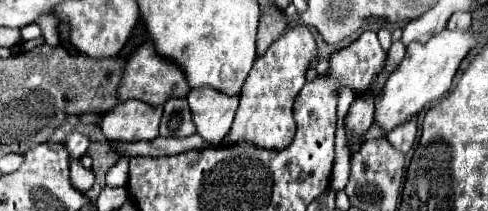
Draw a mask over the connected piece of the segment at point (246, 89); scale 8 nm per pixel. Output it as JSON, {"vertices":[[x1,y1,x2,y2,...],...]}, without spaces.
{"vertices":[[294,26,294,28,286,28,284,36,274,40,270,44,270,48,266,50,264,56,260,56,248,78,246,78,246,86,242,86,242,92,240,92,240,106,236,110,236,118,234,118,234,126,230,130,230,134,226,136,226,144,236,144,236,142,254,142,258,144,260,148,268,148,268,150,282,150,286,148,292,138,294,138,294,132,296,132,296,126,294,126,294,118,292,118,292,102,296,98,296,94,300,92,300,88,304,86,306,82,306,70,308,66,314,62,316,58,316,42,314,42,314,36,310,34,310,30,306,26]]}

